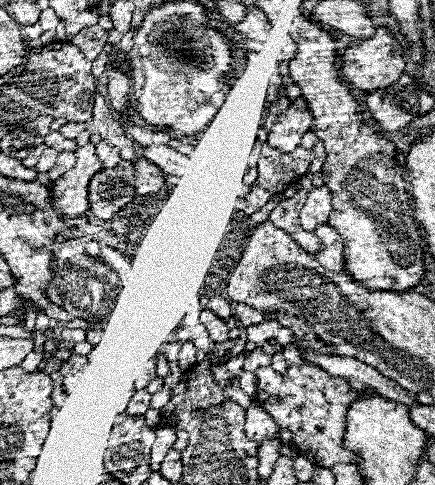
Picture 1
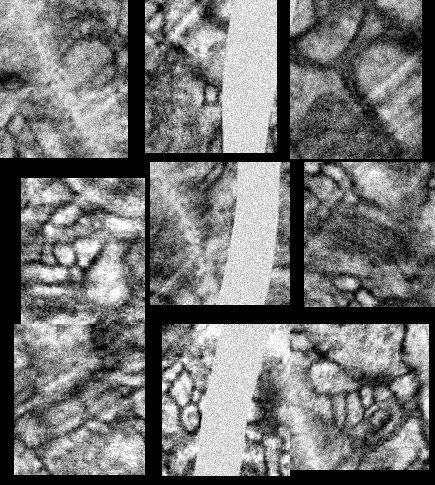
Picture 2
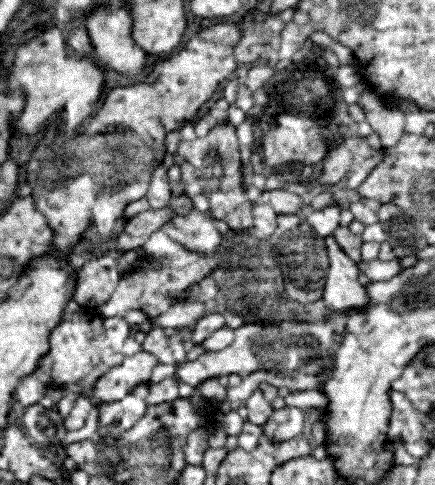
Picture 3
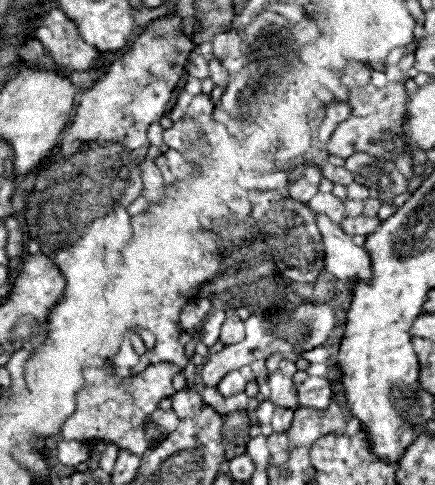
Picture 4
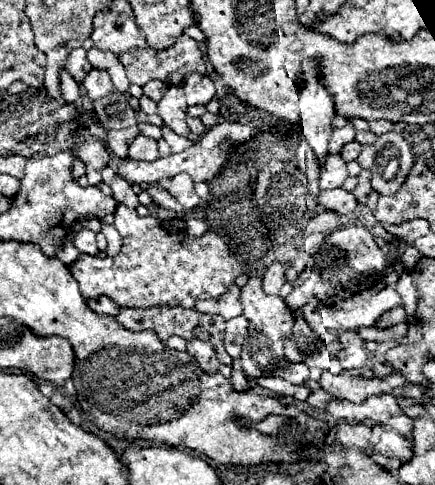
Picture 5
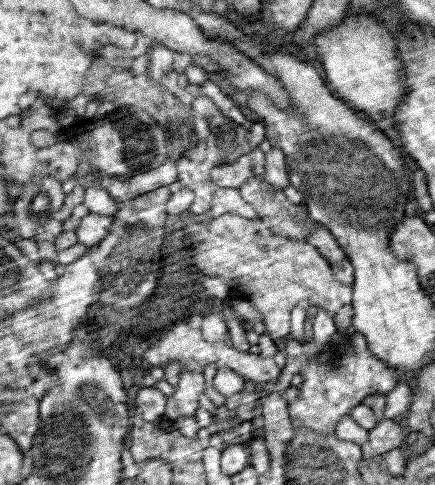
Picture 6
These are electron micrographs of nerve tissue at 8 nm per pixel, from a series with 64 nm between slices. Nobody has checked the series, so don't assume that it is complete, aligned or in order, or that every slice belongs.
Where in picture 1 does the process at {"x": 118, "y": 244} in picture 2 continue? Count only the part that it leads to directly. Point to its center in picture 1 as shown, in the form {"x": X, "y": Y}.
{"x": 70, "y": 197}

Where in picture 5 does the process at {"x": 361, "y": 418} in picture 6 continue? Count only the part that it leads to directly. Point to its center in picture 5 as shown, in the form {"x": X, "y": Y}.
{"x": 6, "y": 184}

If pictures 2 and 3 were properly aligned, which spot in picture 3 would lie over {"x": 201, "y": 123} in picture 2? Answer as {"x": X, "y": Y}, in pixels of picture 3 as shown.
{"x": 201, "y": 157}

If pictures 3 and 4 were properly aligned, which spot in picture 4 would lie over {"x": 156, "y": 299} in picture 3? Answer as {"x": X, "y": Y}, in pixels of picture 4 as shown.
{"x": 156, "y": 306}

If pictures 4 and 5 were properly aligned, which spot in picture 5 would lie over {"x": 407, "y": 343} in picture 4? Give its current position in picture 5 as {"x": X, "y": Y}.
{"x": 296, "y": 18}

